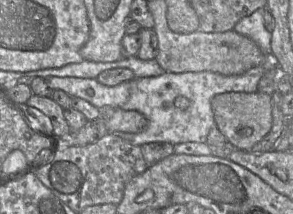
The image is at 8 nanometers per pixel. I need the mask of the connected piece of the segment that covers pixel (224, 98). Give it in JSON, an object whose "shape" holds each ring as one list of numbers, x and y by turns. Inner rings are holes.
{"shape":[[256,91,225,92,211,99,211,107,217,127,235,148,250,152,272,127,272,95]]}

